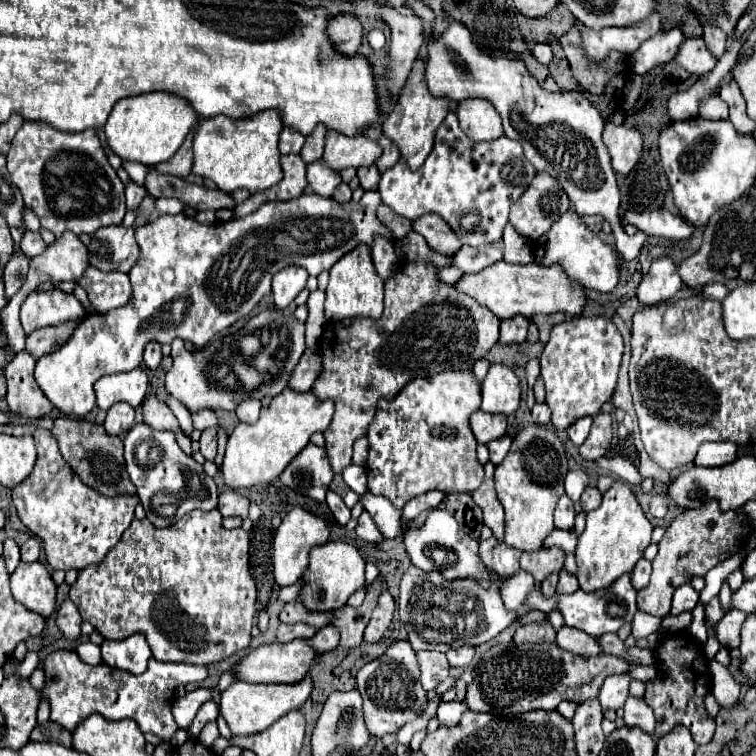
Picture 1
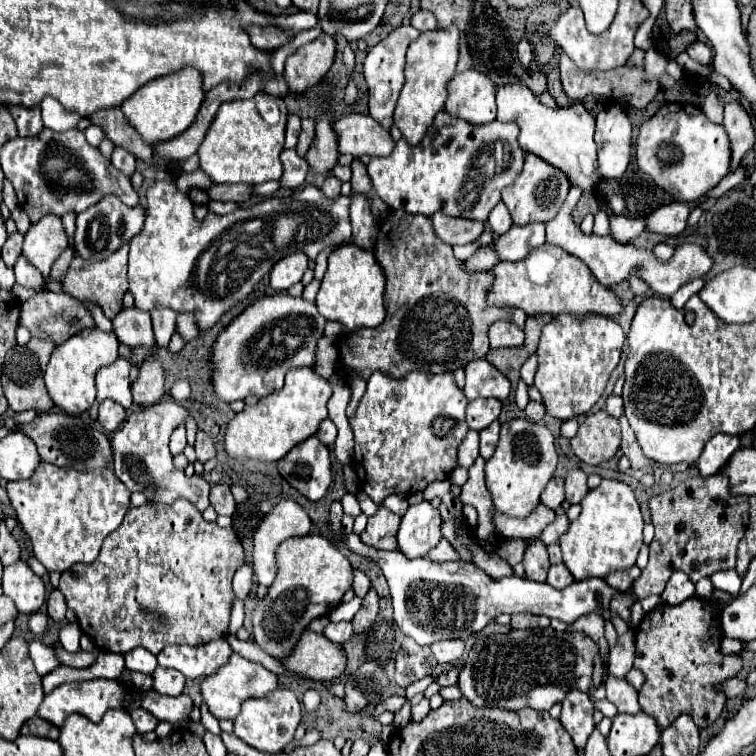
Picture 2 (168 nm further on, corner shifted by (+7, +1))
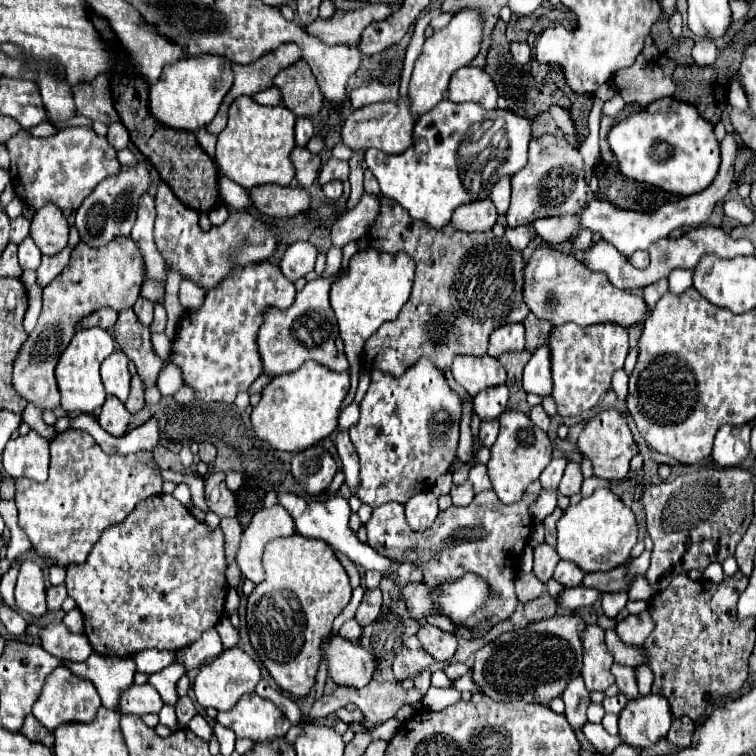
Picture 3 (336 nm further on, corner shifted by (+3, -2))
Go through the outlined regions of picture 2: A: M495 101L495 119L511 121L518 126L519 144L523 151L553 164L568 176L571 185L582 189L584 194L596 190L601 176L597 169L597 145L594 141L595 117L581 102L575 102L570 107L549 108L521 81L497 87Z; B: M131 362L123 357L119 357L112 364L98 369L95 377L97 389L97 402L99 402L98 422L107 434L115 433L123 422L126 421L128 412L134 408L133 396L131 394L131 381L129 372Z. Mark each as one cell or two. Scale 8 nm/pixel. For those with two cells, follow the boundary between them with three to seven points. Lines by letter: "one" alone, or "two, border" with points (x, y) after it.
A: one
B: two, border (100, 403), (105, 398), (111, 398), (119, 403), (127, 412)

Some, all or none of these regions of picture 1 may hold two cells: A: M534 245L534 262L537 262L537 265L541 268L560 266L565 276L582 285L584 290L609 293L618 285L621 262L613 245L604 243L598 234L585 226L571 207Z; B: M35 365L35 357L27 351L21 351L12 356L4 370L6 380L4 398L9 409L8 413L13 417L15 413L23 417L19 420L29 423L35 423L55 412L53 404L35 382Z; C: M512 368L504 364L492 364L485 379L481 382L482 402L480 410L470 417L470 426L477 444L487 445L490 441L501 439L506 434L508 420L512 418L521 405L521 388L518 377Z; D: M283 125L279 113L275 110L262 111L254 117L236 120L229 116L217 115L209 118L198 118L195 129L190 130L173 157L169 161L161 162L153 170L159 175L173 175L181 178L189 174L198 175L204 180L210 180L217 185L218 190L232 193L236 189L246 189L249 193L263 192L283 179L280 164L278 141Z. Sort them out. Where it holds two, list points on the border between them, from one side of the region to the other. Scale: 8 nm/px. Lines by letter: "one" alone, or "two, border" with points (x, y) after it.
A: one
B: one
C: two, border (480, 410), (493, 414), (500, 413), (509, 417)
D: two, border (194, 129), (192, 136), (193, 157), (190, 172)

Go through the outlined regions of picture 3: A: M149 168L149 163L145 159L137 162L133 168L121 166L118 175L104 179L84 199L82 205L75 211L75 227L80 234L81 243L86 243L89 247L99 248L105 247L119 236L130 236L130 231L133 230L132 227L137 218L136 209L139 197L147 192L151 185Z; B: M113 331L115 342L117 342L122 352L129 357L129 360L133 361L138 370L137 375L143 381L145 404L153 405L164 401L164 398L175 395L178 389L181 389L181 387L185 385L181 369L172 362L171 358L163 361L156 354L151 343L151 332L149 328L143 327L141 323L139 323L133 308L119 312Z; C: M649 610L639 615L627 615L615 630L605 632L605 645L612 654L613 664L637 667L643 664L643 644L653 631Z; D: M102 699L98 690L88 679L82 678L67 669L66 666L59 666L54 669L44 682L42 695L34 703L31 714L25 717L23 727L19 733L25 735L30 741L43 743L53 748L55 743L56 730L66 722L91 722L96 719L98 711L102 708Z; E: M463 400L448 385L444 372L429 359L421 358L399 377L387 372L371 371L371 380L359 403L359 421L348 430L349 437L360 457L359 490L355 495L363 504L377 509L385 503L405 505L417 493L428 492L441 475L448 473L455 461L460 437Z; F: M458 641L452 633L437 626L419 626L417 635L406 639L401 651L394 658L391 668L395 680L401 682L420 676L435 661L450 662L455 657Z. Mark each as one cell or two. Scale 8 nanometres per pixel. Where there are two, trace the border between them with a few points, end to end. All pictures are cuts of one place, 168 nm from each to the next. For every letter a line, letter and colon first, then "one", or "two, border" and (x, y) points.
A: one
B: two, border (163, 361), (157, 376), (157, 388), (164, 397)
C: two, border (615, 629), (617, 636), (626, 644), (642, 646)
D: two, border (31, 714), (42, 723), (52, 731)
E: one
F: two, border (417, 635), (421, 646), (435, 660)

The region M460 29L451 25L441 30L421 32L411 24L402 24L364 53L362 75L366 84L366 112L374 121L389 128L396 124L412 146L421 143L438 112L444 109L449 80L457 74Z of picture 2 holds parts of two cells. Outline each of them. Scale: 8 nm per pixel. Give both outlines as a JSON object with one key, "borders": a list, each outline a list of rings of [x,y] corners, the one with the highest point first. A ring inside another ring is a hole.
{"borders":[[[[402,24],[388,34],[387,38],[364,53],[362,75],[368,92],[365,110],[369,112],[374,121],[379,122],[383,127],[390,129],[393,124],[393,112],[405,81],[404,70],[407,49],[418,36],[420,36],[420,31],[415,26]]],[[[451,25],[441,30],[421,32],[407,49],[405,64],[405,81],[393,112],[393,124],[399,128],[402,136],[412,146],[421,143],[438,112],[444,109],[448,97],[449,80],[457,74],[459,61],[460,29]]]]}

